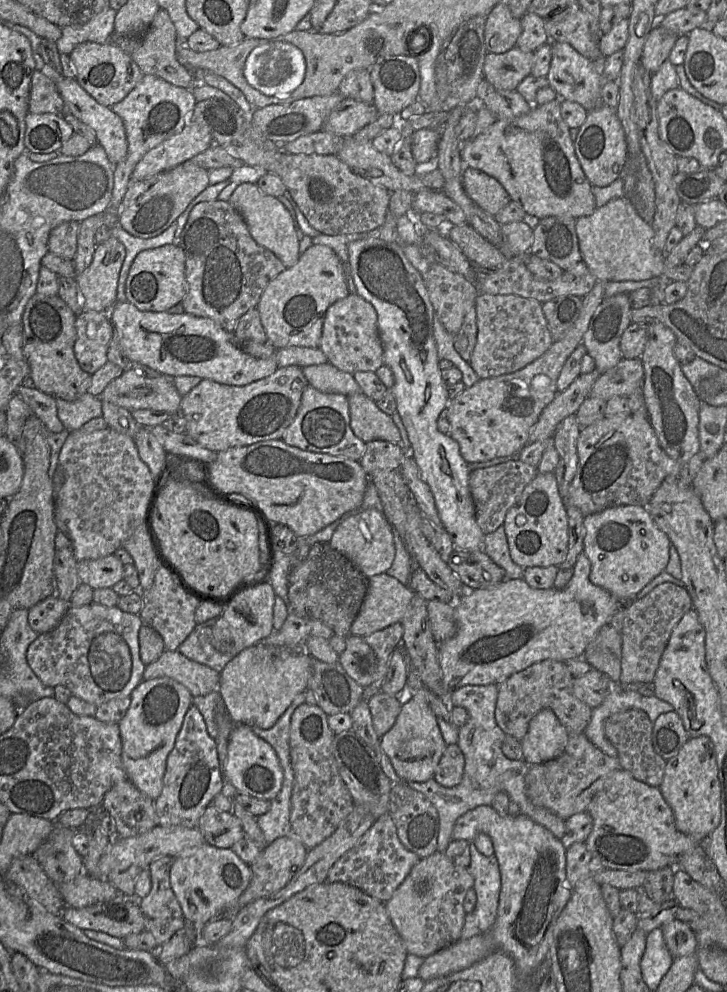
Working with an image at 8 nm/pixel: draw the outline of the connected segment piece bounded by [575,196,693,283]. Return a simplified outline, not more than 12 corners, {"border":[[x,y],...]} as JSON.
{"border":[[627,197],[576,219],[582,261],[606,283],[663,278],[668,266],[651,224]]}

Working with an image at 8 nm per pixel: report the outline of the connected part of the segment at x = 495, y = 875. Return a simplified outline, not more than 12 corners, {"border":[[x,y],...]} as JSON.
{"border":[[472,841],[467,869],[477,895],[460,940],[494,926],[501,891],[496,857]]}

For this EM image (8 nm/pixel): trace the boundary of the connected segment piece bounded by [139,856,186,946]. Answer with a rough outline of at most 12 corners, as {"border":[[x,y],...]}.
{"border":[[174,860],[149,864],[151,890],[139,899],[158,946],[185,928],[170,883]]}

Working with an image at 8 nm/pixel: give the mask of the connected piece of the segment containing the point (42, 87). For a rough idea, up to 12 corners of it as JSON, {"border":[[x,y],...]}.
{"border":[[37,69],[31,78],[28,109],[64,115],[54,82]]}

